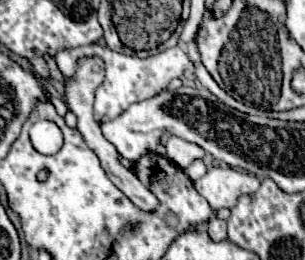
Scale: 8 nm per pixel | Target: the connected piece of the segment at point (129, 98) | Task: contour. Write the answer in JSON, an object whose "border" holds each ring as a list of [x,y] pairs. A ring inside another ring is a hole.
{"border":[[[98,43],[58,51],[55,55],[55,62],[58,63],[58,69],[63,75],[72,77],[75,73],[78,59],[89,56],[102,57],[106,61],[106,79],[100,85],[100,89],[96,93],[96,101],[94,101],[94,119],[96,121],[116,119],[128,105],[138,103],[138,101],[146,101],[146,99],[158,95],[158,91],[166,91],[170,81],[174,77],[182,77],[184,71],[190,67],[190,59],[180,47],[166,49],[166,51],[158,53],[158,55],[148,57],[148,59],[140,59],[140,57],[128,57],[128,55],[110,51],[108,47],[102,47]]]}

